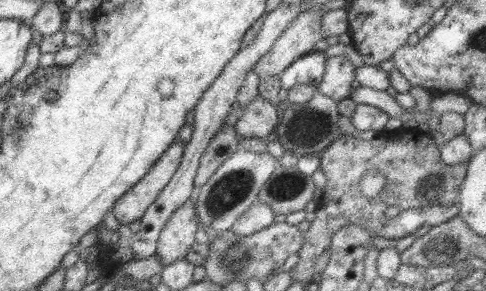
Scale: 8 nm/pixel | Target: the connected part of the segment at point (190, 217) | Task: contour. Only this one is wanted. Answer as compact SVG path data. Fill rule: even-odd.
M187 199L166 220L160 230L155 255L162 260L162 265L183 259L190 246L195 242L194 233L200 229L195 204Z

